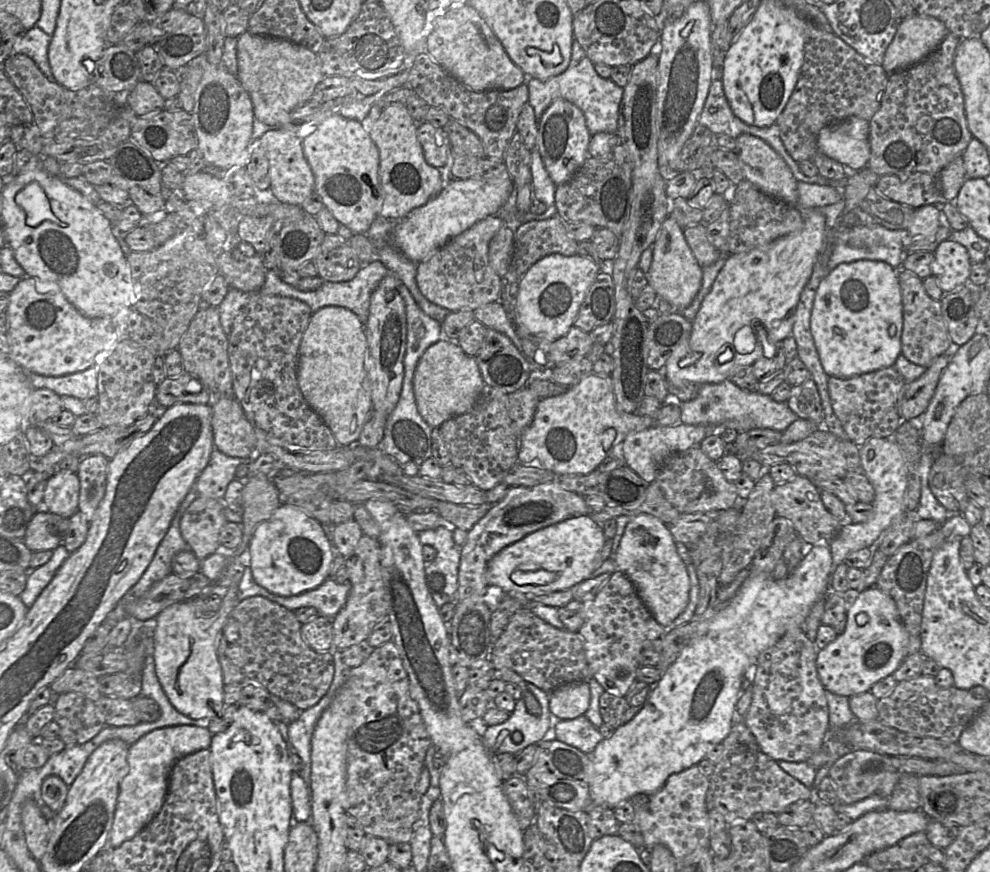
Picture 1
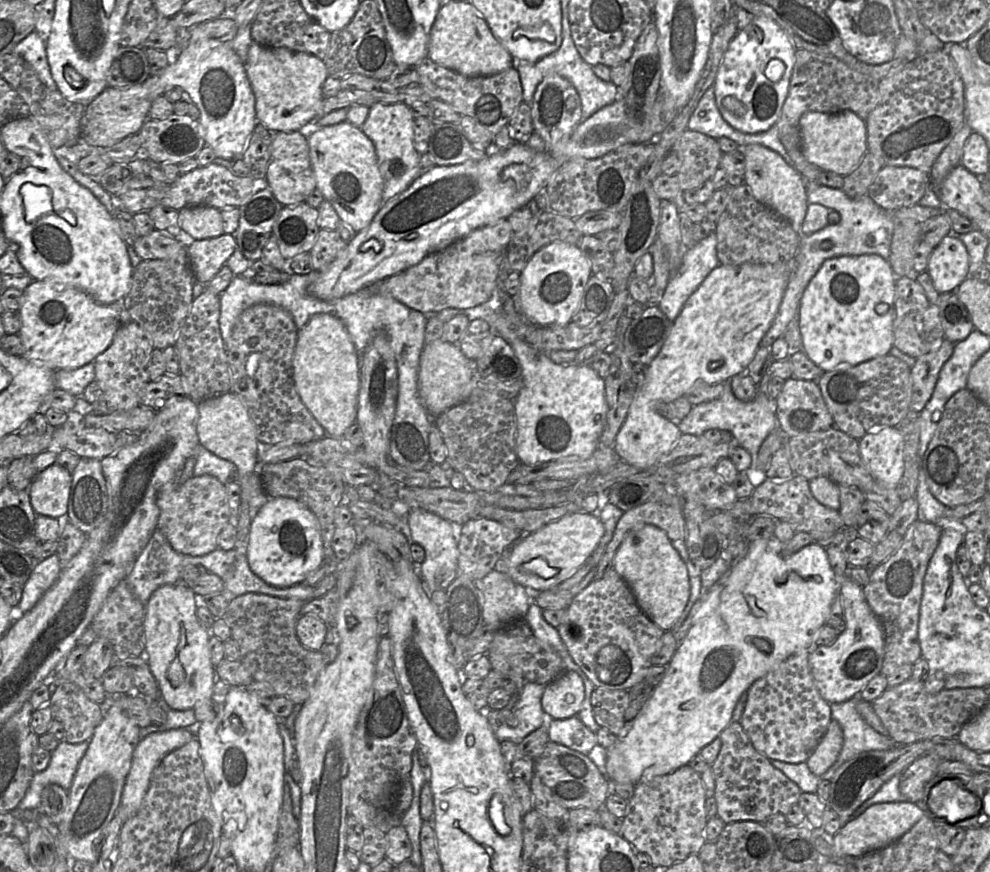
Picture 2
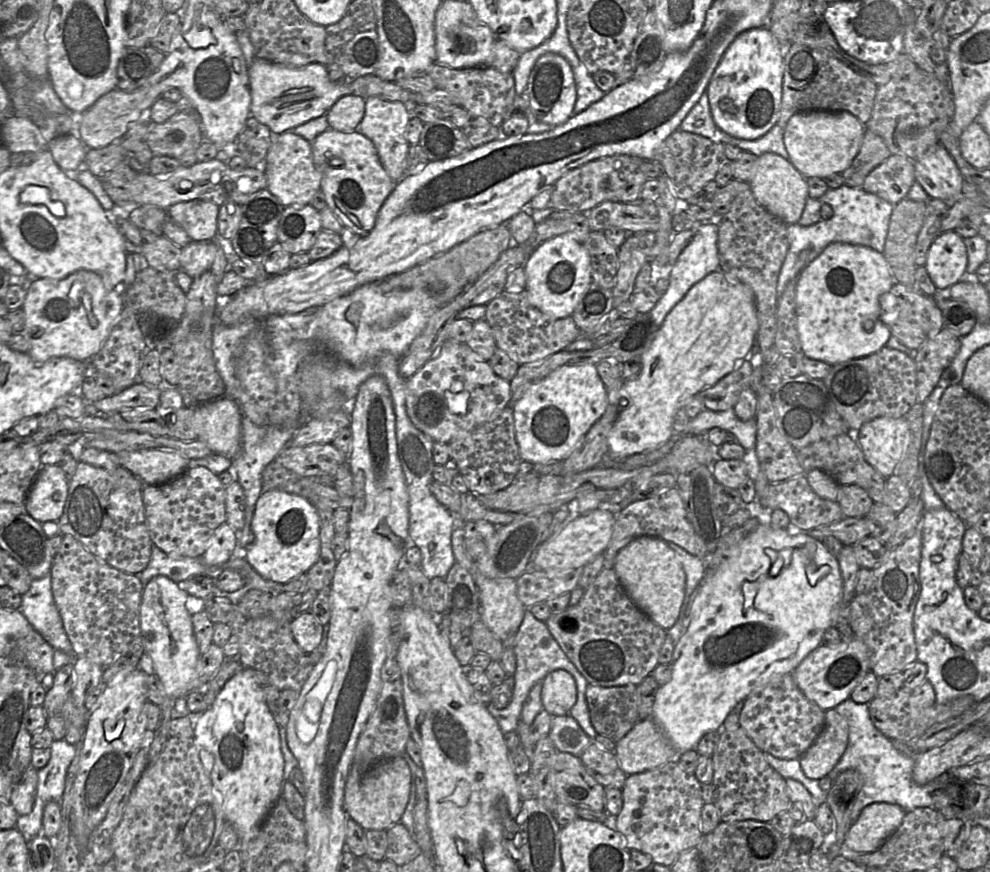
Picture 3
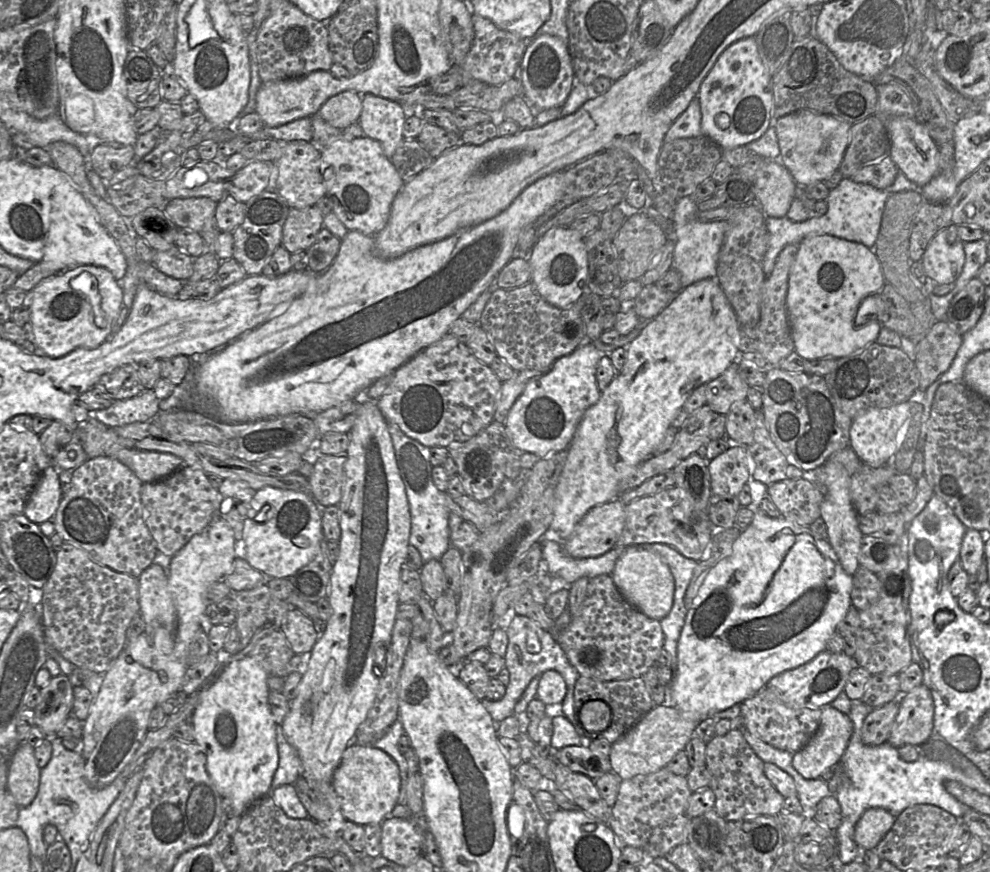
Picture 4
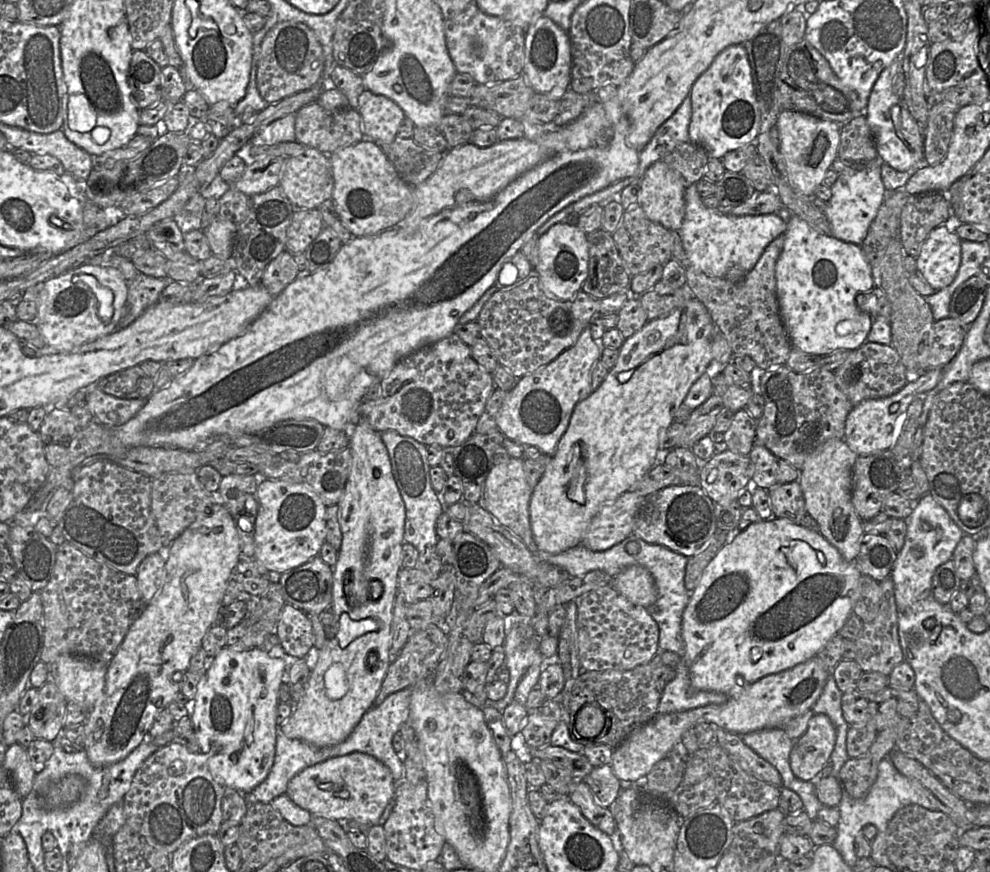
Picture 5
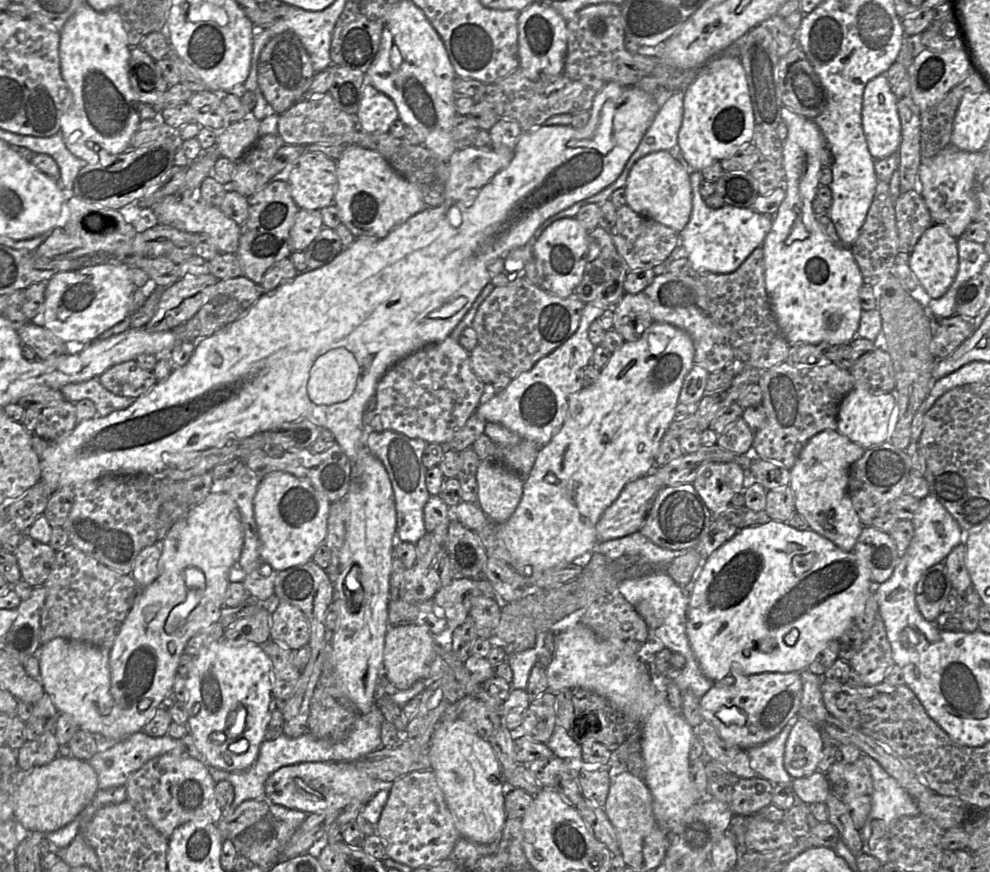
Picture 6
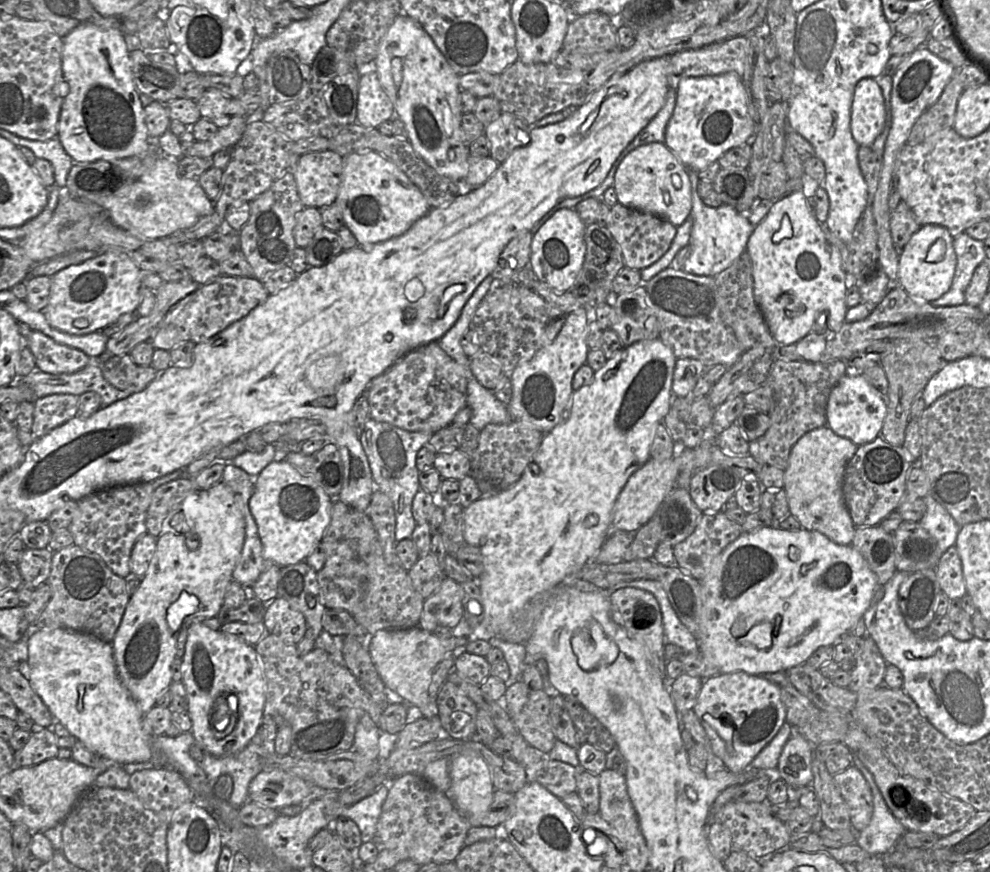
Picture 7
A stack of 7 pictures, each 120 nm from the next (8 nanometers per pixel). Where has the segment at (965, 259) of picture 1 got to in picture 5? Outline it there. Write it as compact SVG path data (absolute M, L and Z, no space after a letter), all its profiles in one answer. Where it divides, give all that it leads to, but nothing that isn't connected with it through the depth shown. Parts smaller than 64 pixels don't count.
M940 225L923 242L916 258L917 271L934 290L944 289L955 279L961 263L961 241L955 233L954 225Z

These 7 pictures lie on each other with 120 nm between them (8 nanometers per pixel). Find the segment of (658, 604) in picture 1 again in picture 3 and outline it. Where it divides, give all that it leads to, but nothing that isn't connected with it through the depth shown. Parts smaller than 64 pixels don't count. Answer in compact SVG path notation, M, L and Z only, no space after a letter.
M641 536L632 540L616 555L613 566L622 587L654 623L665 631L678 619L685 595L685 572L674 551L657 537Z

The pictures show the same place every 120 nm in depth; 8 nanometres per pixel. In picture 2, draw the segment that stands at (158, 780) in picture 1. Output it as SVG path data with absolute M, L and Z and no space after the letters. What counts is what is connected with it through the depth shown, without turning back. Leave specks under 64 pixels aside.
M185 727L152 733L140 739L133 752L131 768L123 787L120 805L116 811L123 822L133 817L139 810L149 788L152 772L161 760L171 751L182 747L195 738L196 736Z

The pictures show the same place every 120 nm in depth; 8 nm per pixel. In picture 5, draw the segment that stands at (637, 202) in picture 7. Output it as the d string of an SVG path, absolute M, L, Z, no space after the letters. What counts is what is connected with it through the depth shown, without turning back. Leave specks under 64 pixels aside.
M657 161L640 181L638 206L653 222L678 231L685 214L685 190L679 174L663 161Z

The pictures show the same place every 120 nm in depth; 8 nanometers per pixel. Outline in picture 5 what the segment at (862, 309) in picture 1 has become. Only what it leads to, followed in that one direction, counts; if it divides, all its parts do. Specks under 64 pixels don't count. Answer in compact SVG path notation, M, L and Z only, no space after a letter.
M795 214L788 220L783 236L783 248L775 266L776 295L781 320L792 347L821 356L838 350L858 349L867 341L873 317L857 306L856 297L875 287L872 267L861 246L819 233Z

